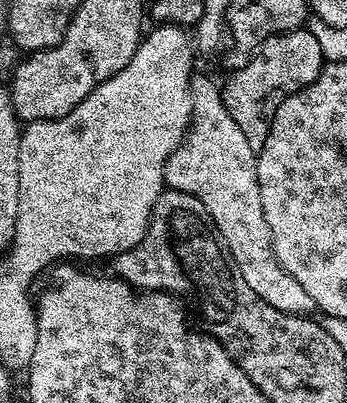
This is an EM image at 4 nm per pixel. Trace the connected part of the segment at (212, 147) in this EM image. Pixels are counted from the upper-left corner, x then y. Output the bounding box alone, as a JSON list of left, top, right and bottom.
[162,73,315,316]

